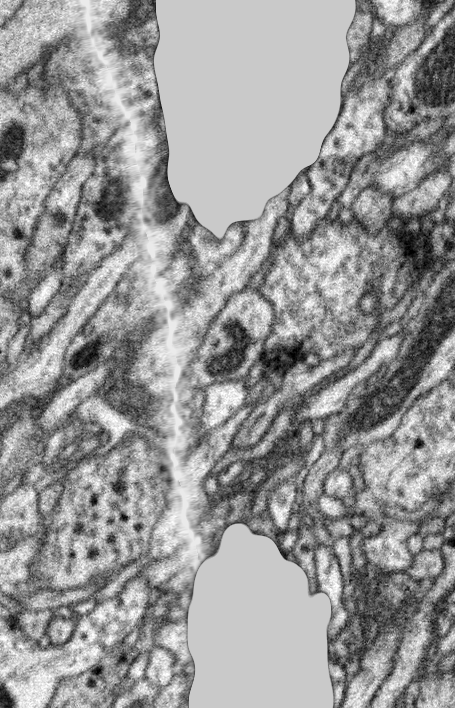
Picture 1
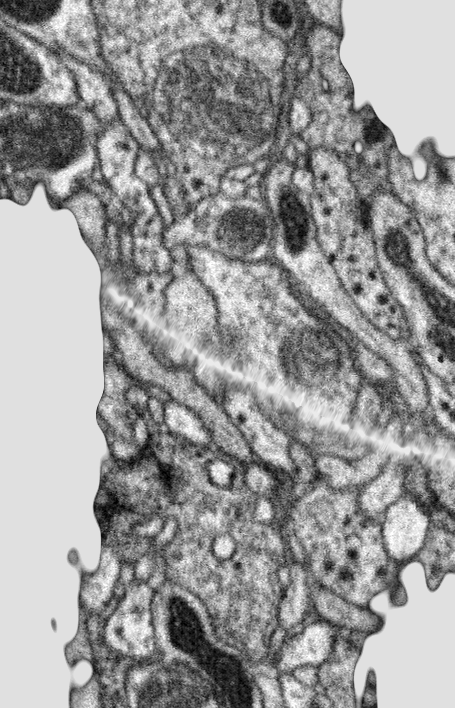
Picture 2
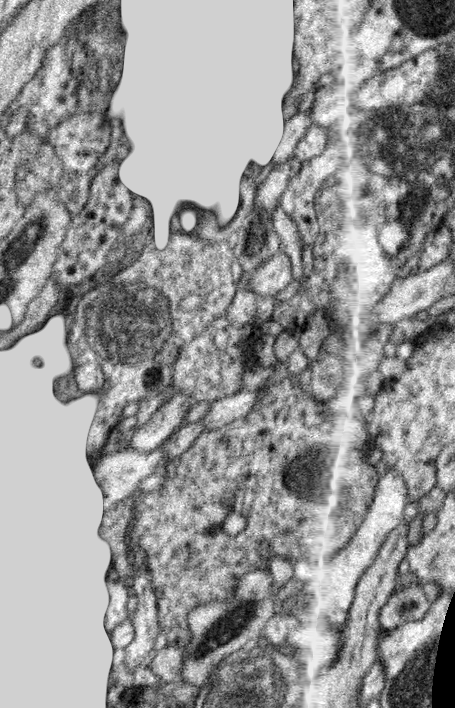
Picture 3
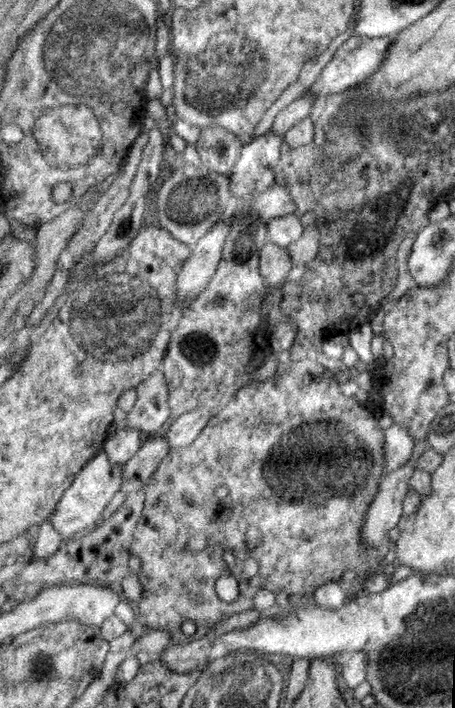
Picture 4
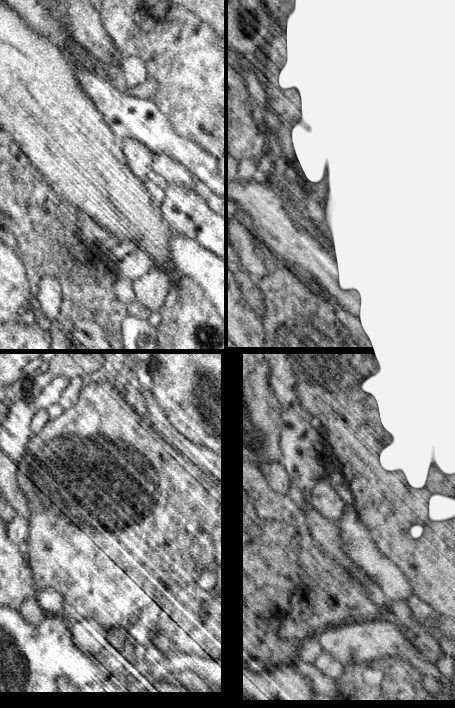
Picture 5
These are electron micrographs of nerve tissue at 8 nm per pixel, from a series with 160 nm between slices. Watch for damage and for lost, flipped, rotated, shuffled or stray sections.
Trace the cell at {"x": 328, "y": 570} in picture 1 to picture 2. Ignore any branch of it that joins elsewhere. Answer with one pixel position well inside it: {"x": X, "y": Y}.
{"x": 129, "y": 632}

